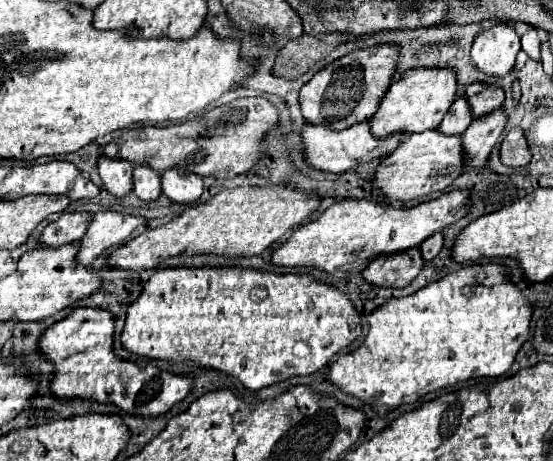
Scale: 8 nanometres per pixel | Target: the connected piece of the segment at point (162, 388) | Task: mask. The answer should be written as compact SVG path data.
M74 309L66 319L48 327L40 339L38 349L44 359L54 363L50 393L56 399L92 399L98 403L114 403L124 413L138 417L164 415L174 403L184 399L190 391L192 379L182 379L158 371L156 367L140 369L132 361L122 361L112 351L114 319L104 309Z

